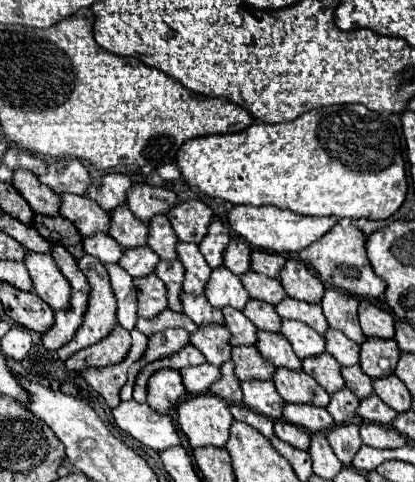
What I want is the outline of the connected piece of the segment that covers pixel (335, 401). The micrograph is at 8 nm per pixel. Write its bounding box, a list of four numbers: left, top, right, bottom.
[327,387,359,425]

